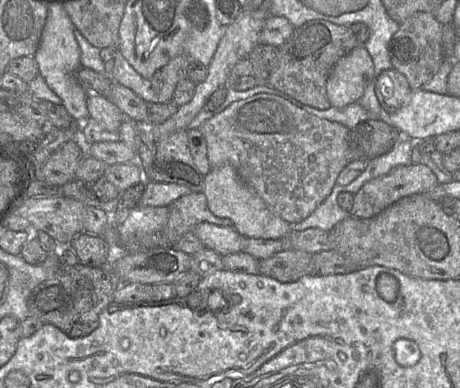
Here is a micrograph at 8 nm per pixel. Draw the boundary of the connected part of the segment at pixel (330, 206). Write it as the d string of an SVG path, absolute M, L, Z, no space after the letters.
M335 184L328 197L303 221L290 224L291 231L303 231L308 228L319 228L329 231L339 222L350 216L337 203L337 196L346 192L348 185Z

